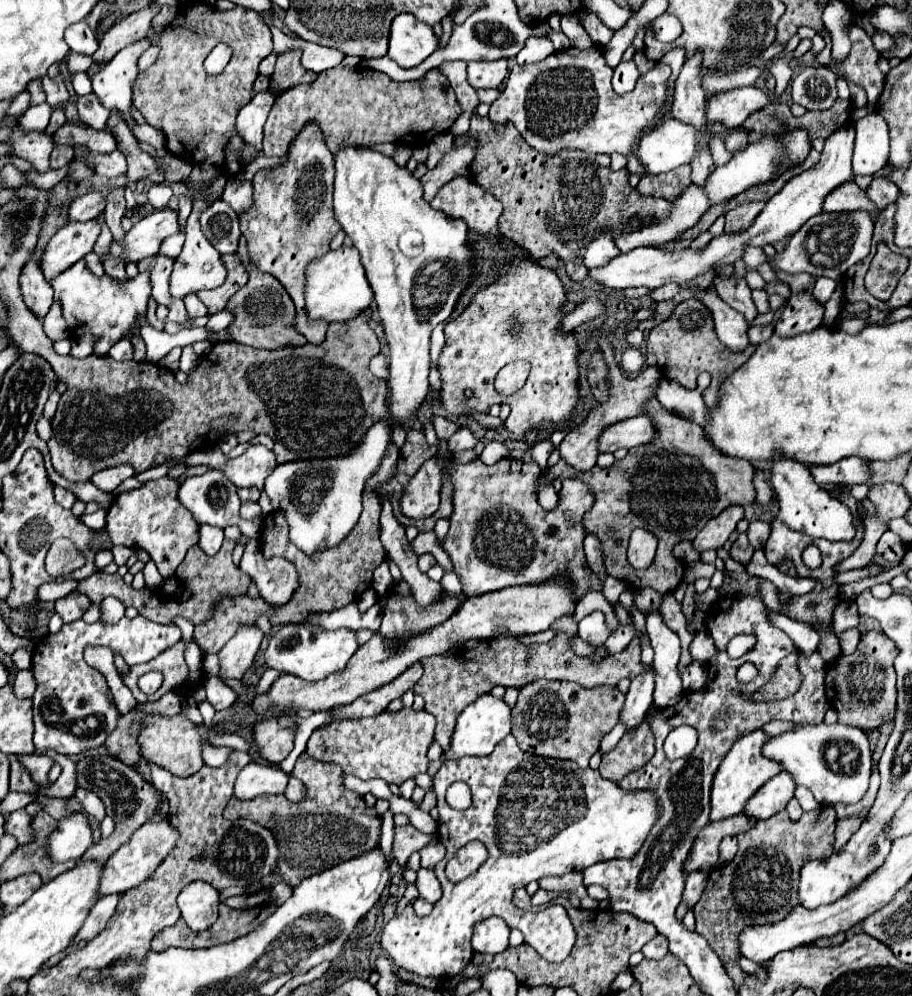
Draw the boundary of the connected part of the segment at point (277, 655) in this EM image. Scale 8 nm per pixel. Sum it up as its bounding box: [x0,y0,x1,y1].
[265,625,359,681]

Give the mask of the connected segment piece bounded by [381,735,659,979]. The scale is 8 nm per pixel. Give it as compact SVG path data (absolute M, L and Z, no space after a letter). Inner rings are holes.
M507 735L501 743L497 743L493 755L475 759L459 759L459 761L445 761L439 773L433 777L433 787L437 793L437 809L439 809L439 841L445 845L447 855L443 861L435 865L435 875L441 881L443 897L433 905L433 911L427 917L417 917L411 905L395 915L383 929L381 947L387 951L389 959L395 967L417 973L421 977L433 979L451 979L461 975L465 967L471 963L473 947L471 947L471 931L473 927L487 919L487 917L501 917L511 929L519 929L525 935L525 943L531 945L543 959L547 961L563 961L571 947L575 945L575 929L569 917L553 917L543 913L523 913L519 907L513 905L513 893L519 887L527 887L531 881L539 881L549 875L567 875L573 871L583 871L599 861L609 859L629 859L639 851L643 839L649 835L657 815L657 801L651 791L637 791L629 793L617 787L617 783L607 781L593 769L581 769L575 761L561 761L561 759L545 759L533 753L525 753L519 749L513 735ZM463 781L471 787L473 803L465 811L455 811L445 801L445 791L451 783ZM467 841L481 841L489 857L487 861L469 877L459 883L451 883L445 877L447 861L461 849Z

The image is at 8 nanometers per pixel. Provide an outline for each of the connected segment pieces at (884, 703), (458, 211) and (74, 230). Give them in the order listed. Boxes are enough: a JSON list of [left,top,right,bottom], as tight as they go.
[[825,631,895,731],[431,177,503,235],[39,219,101,281]]

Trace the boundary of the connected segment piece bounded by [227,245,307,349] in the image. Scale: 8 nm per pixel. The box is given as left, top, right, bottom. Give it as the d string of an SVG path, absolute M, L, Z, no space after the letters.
M239 245L237 253L241 255L243 263L251 271L249 271L247 287L241 287L227 303L227 309L235 315L235 321L229 325L233 339L243 345L255 347L255 349L279 349L279 347L305 345L307 339L303 335L299 335L293 327L287 327L287 319L291 319L291 315L295 315L295 305L293 305L291 297L287 295L287 291L283 289L283 285L269 273L259 271L255 267L255 263L251 261L249 253L243 249L243 245Z

